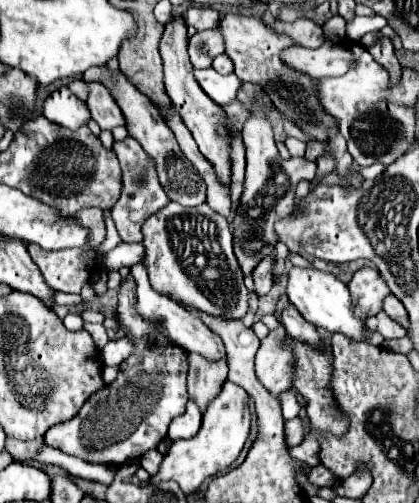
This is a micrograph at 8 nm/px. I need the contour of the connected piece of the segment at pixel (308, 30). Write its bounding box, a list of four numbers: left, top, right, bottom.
[271,18,325,48]

